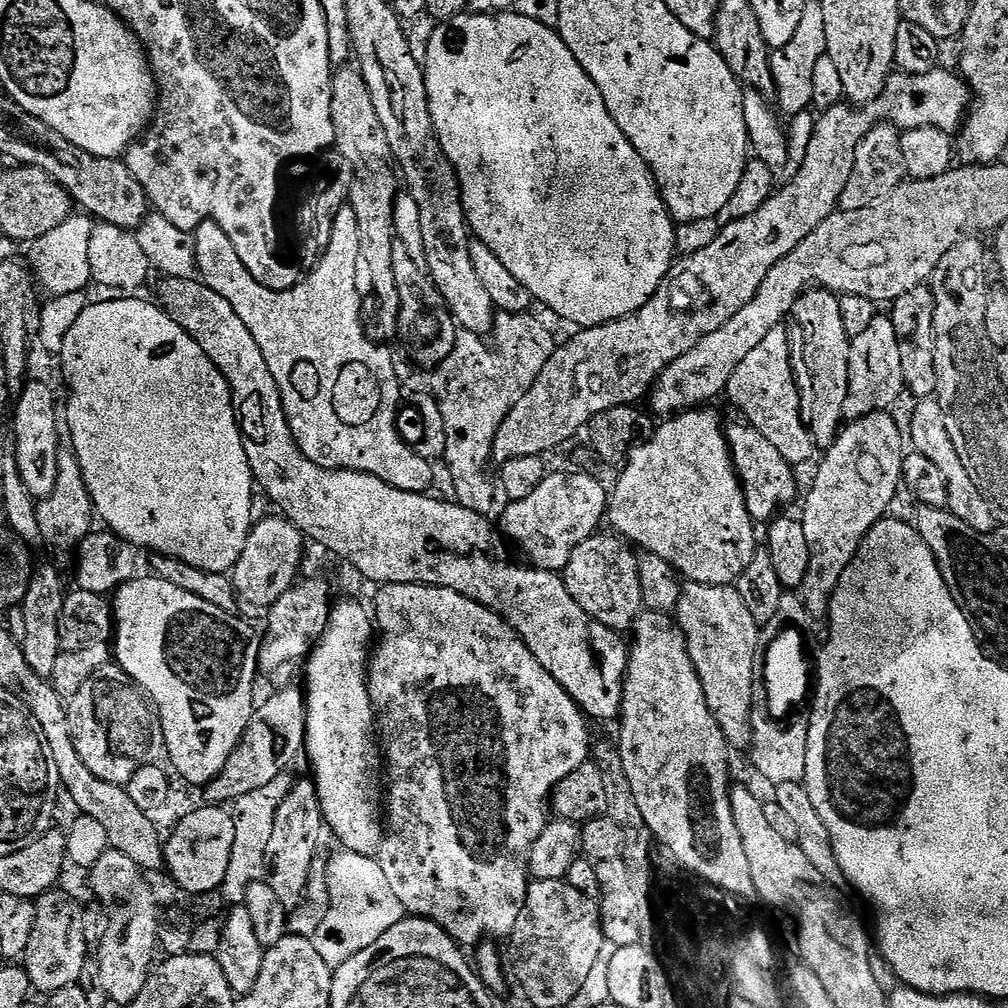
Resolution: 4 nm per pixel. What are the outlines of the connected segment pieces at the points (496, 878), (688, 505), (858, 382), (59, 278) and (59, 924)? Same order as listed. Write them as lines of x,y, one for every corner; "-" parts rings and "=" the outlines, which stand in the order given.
386,584
377,592
380,593
376,596
374,624
378,629
378,643
368,665
368,693
386,761
386,835
378,853
382,874
386,874
394,894
398,894
405,913
433,920
461,946
476,946
485,938
496,938
492,936
511,937
526,902
532,847
550,821
552,794
574,770
589,763
594,748
594,739
588,733
589,721
568,697
568,691
534,658
523,638
497,612
454,590
429,584
=
689,410
665,419
661,423
664,425
657,432
655,429
650,438
645,439
643,443
632,449
632,455
628,457
623,465
622,471
624,473
621,474
620,481
616,484
616,489
611,489
606,520
608,524
610,522
617,528
615,531
625,541
631,542
637,549
658,554
658,558
666,558
666,562
673,564
685,581
693,584
732,586
739,581
740,575
746,570
746,566
750,566
750,562
756,556
758,551
758,545
756,545
757,525
754,523
752,515
748,512
748,506
744,501
744,490
740,483
740,477
736,475
736,465
732,463
732,449
728,446
725,429
723,427
720,429
720,420
714,413
704,411
708,410
=
878,314
874,318
874,322
870,324
869,329
865,330
862,334
851,337
851,341
852,349
850,350
850,378
848,379
848,398
846,400
846,406
844,407
844,415
849,421
855,422
857,420
860,420
863,416
891,409
891,404
894,403
900,395
905,395
906,385
904,382
904,349
902,347
900,336
898,335
898,333
896,333
895,324
892,319
890,319
887,315
=
73,214
64,220
50,234
40,240
31,241
27,263
31,275
41,289
45,288
49,297
83,292
93,283
90,270
90,236
94,227
93,217
87,214
=
53,888
35,899
35,924
22,957
22,966
27,970
27,976
37,993
53,994
64,987
79,983
90,956
80,908
74,899
60,889

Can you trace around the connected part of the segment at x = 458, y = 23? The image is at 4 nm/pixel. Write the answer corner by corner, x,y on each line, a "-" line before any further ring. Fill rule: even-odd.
465,11
463,14
452,17
447,21
432,37
428,40
428,61
423,61
424,81
426,82
426,90
428,91
428,105
430,106
430,114
432,115
432,124
436,128
436,135
439,136
441,144
444,145
444,155
448,157
452,168
456,172
456,179
460,182
460,195
464,197
464,215
468,218
468,227
471,235
477,241
480,240
487,251
492,252
502,262
502,266
506,266
506,270
510,270
510,274
514,274
514,278
518,278
518,282
526,290
530,290
533,301
545,304
552,312
557,312
564,320
569,320
572,324
577,324
577,329
583,330
593,328
599,324
605,324
611,320
621,320
630,314
634,314
642,306
646,306
650,302
650,298
656,295
657,290
661,288
664,281
668,279
674,257
677,255
676,250
676,230
677,225
674,223
672,215
668,213
668,207
664,205
664,199
660,193
660,188
656,184
656,179
652,176
652,172
648,169
648,163
644,161
638,154
638,150
634,150
634,146
626,138
626,134
622,134
622,130
618,130
618,122
614,122
614,118
610,114
610,110
606,110
606,102
602,98
602,94
598,90
598,86
594,86
594,82
590,78
590,74
586,74
586,70
582,70
582,66
578,62
578,58
574,58
574,54
570,50
570,46
566,46
566,42
561,38
556,28
543,25
542,22
534,21
532,18
524,17
518,11
497,12
474,12

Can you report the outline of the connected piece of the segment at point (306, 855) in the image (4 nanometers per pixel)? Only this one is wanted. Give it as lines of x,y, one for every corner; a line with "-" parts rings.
297,779
292,785
292,790
287,798
282,802
282,806
278,806
276,817
274,818
274,830
270,838
267,855
270,857
270,866
272,862
272,877
270,883
276,892
283,894
285,897
299,897
305,890
305,877
311,870
311,864
314,862
314,856
318,850
318,846
322,842
320,836
326,832
324,823
324,811
320,805
320,795
316,789
315,783
311,779

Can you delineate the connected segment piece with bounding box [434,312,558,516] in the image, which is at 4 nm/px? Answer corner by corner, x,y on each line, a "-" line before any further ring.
500,312
494,336
497,336
496,345
487,344
481,333
461,331
450,358
434,372
434,395
445,418
446,450
442,460
448,463
448,472
452,475
453,497
464,509
487,516
492,514
496,492
498,496
493,473
491,476
487,472
498,430
538,374
542,374
558,347
551,330
532,314

